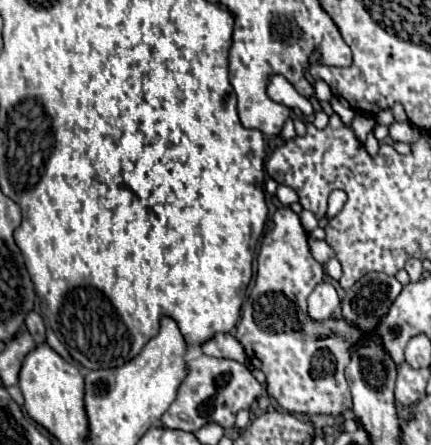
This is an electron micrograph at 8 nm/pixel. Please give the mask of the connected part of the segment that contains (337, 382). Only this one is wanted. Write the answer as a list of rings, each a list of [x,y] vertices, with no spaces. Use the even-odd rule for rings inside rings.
[[[279,208],[273,222],[273,230],[267,232],[261,242],[255,288],[243,306],[243,318],[237,326],[235,338],[245,348],[247,358],[253,364],[261,364],[261,370],[267,376],[267,392],[281,408],[297,414],[343,414],[353,404],[344,374],[345,366],[349,364],[349,346],[355,344],[361,334],[345,320],[325,320],[323,324],[311,322],[307,316],[307,296],[324,279],[323,265],[315,262],[309,252],[309,236],[299,222],[299,214],[295,214],[291,208]]]

